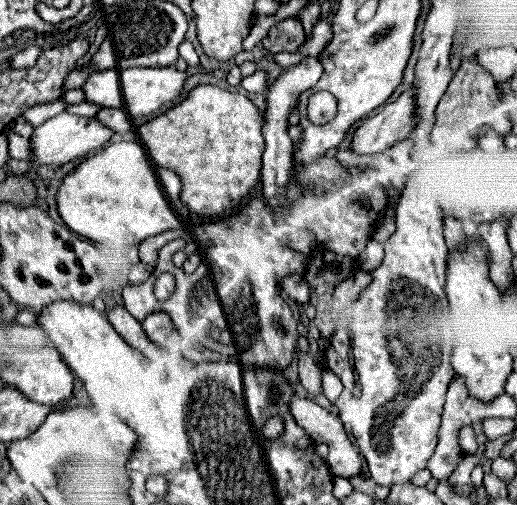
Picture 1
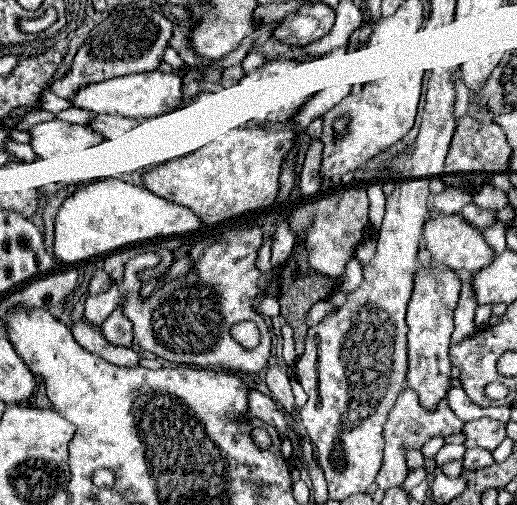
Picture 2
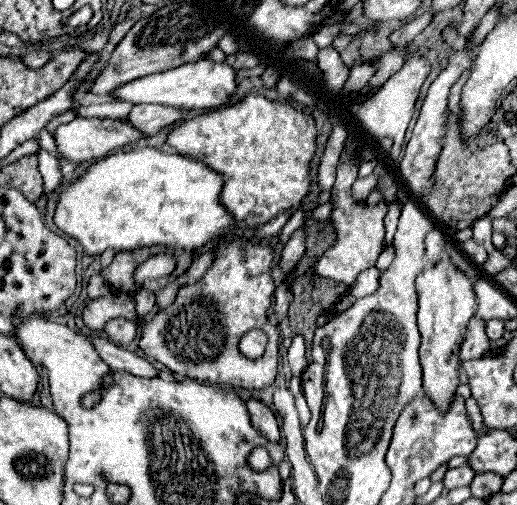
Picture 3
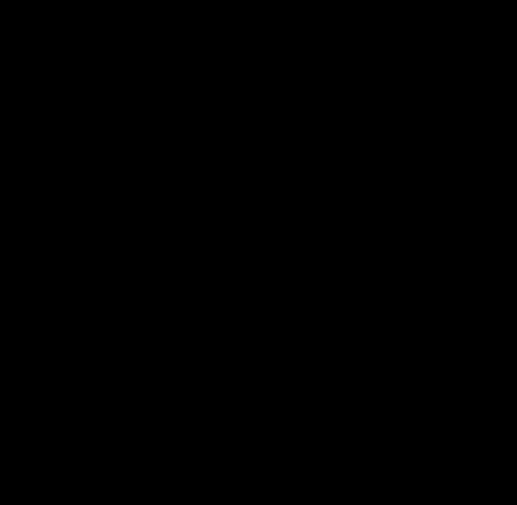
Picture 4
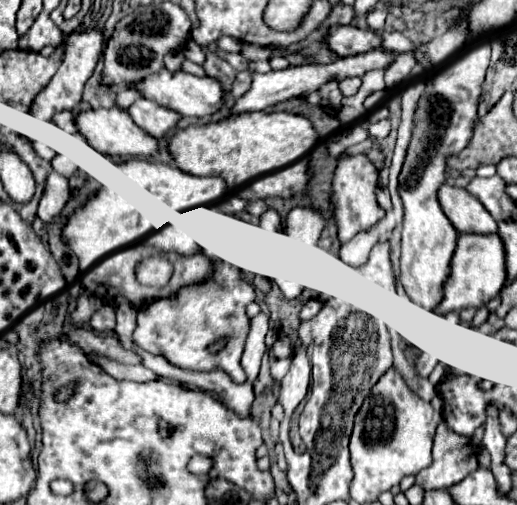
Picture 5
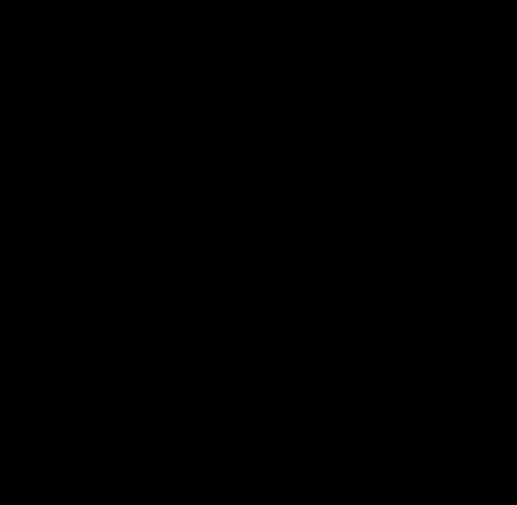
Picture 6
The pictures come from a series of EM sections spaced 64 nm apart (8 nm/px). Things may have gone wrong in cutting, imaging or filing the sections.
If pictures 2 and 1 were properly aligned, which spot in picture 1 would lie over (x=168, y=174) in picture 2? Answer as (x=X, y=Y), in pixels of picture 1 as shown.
(x=152, y=132)

